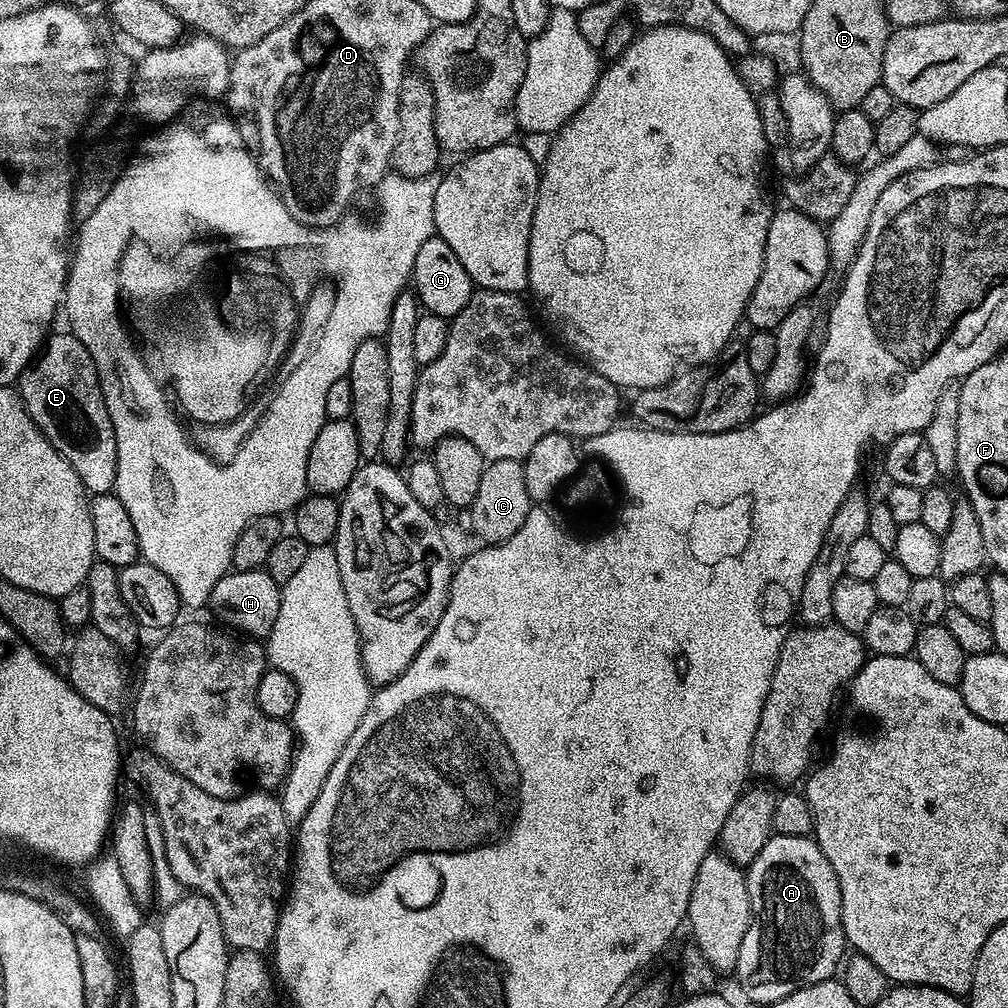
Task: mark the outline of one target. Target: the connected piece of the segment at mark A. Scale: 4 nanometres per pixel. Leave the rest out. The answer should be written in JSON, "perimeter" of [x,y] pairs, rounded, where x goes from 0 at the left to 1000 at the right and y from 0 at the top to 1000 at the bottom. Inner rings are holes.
{"perimeter":[[[768,827],[760,835],[760,839],[756,839],[756,847],[752,847],[752,851],[748,851],[748,855],[741,858],[740,868],[746,914],[740,923],[740,931],[736,931],[736,942],[732,942],[728,965],[729,971],[734,971],[735,982],[748,995],[765,998],[788,982],[799,980],[808,974],[826,971],[839,948],[833,906],[833,880],[823,855],[819,855],[809,832]]]}

